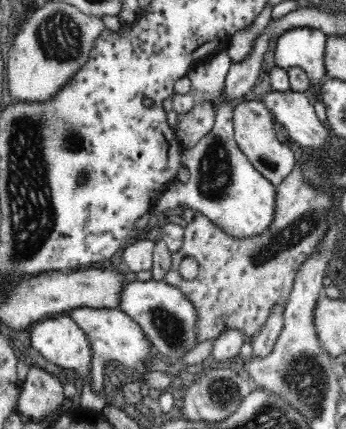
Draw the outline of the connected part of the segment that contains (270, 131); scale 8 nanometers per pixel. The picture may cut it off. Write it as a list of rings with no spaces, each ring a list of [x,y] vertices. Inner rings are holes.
[[[249,100],[235,106],[232,118],[234,137],[241,152],[248,158],[250,164],[271,181],[277,188],[293,172],[295,156],[286,143],[281,143],[275,135],[273,114],[261,101]]]

